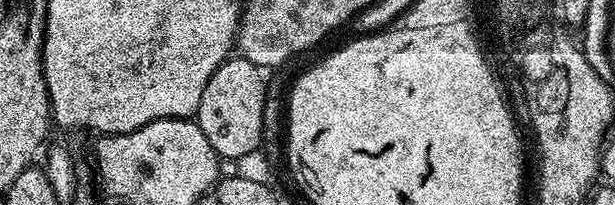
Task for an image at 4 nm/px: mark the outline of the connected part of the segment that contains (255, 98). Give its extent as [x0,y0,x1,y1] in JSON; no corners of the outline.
[195,56,268,160]

